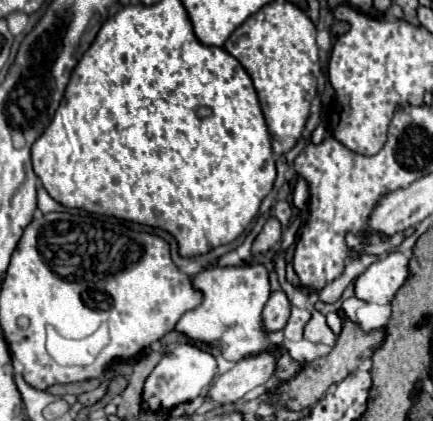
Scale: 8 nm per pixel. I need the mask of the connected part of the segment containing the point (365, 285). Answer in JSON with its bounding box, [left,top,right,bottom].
[355,252,409,304]

